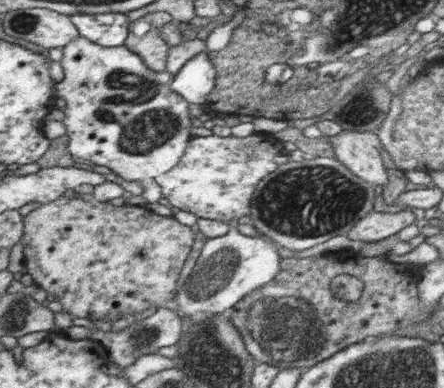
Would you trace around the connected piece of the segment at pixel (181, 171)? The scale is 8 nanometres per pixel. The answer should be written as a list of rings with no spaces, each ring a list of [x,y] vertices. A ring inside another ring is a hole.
[[[254,133],[242,138],[215,134],[194,136],[189,140],[178,165],[159,175],[156,181],[160,184],[161,194],[173,205],[174,210],[228,223],[249,215],[252,194],[257,185],[266,175],[289,161],[289,151],[269,134]]]

